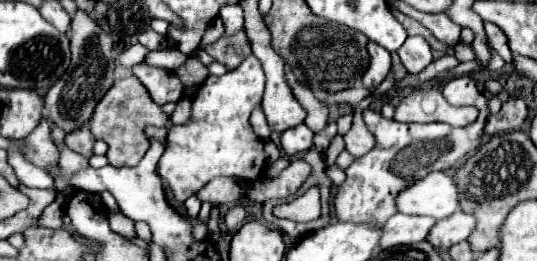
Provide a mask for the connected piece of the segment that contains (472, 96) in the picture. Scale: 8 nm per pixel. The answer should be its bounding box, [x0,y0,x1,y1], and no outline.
[334,75,488,227]

